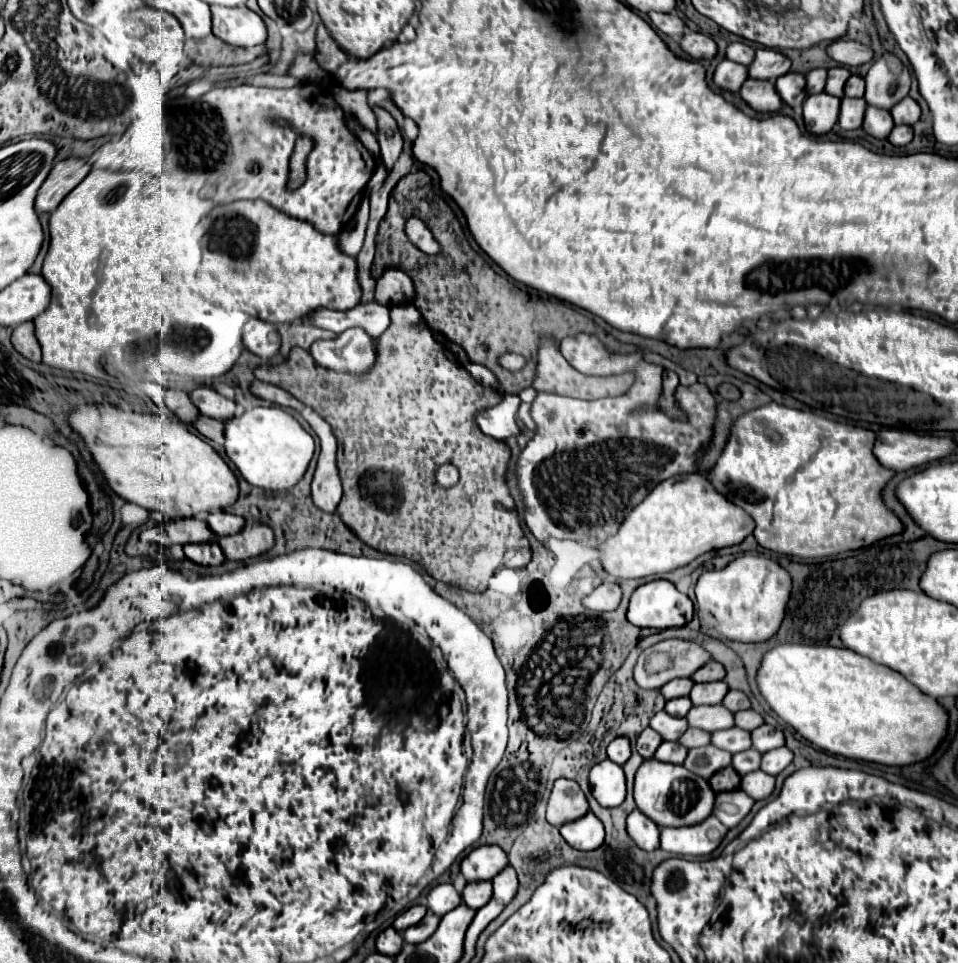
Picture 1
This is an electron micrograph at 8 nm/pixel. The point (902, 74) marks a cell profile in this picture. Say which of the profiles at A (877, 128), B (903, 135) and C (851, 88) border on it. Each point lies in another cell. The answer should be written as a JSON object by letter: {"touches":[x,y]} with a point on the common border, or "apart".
{"A":{"touches":[878,107]},"B":"apart","C":{"touches":[864,86]}}

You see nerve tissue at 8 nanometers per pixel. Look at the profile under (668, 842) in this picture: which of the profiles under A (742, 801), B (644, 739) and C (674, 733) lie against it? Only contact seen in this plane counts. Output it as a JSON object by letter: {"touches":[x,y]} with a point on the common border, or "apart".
{"A":{"touches":[720,821]},"B":"apart","C":"apart"}

